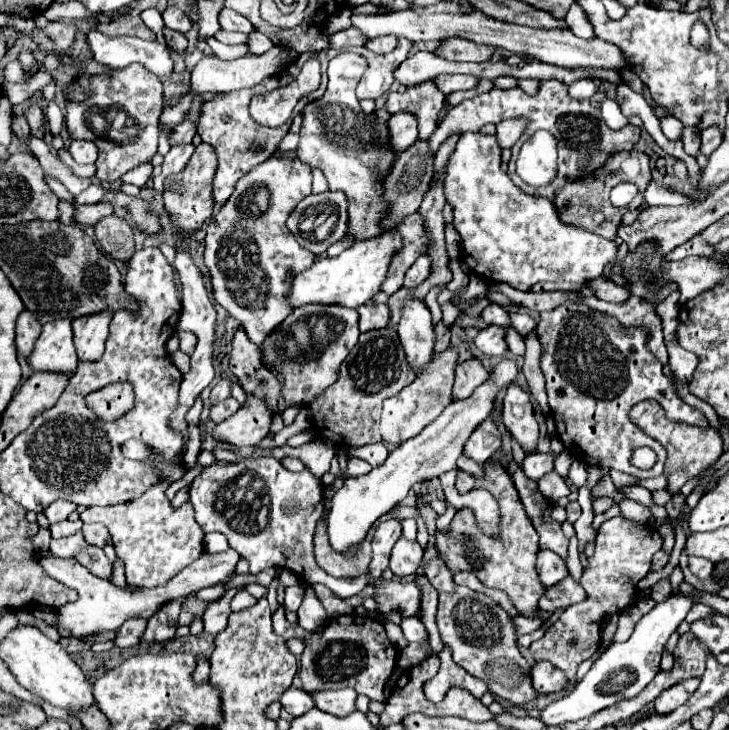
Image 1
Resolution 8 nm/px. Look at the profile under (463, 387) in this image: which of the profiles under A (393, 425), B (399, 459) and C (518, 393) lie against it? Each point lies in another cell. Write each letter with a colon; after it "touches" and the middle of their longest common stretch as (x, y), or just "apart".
A: touches (453, 382)
B: touches (472, 392)
C: apart

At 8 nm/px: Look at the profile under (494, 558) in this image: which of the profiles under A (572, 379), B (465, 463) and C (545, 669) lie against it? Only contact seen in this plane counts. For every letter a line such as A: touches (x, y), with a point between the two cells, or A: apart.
A: apart
B: touches (473, 474)
C: apart

